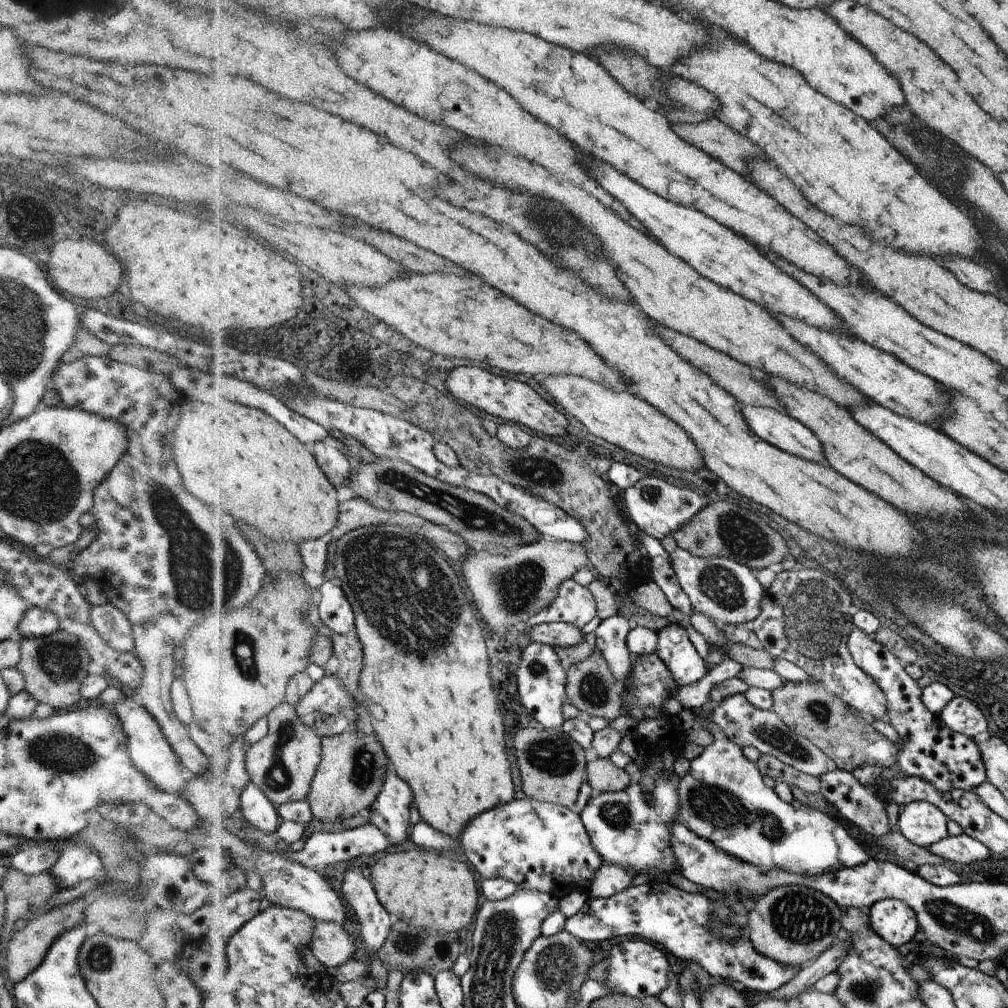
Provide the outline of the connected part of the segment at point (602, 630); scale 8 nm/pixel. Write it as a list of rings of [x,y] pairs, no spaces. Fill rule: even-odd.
[[[620,614],[602,619],[594,630],[595,647],[602,652],[604,660],[610,665],[615,677],[630,688],[632,676],[632,655],[626,648],[626,634],[631,630],[630,619]]]

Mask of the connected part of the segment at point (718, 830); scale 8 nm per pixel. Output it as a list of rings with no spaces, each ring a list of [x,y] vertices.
[[[733,677],[716,684],[710,691],[710,699],[700,708],[694,710],[695,714],[700,712],[700,718],[704,720],[704,729],[712,734],[713,742],[704,748],[704,752],[690,762],[690,769],[683,778],[679,778],[678,796],[681,800],[680,822],[694,834],[711,842],[716,848],[723,850],[726,854],[758,866],[762,874],[768,874],[770,870],[786,870],[794,874],[816,876],[824,872],[838,872],[840,868],[852,868],[860,866],[870,859],[864,846],[840,824],[804,803],[793,799],[792,802],[784,802],[778,798],[778,794],[764,784],[762,773],[757,765],[746,758],[744,749],[735,741],[726,737],[724,732],[708,720],[710,712],[728,696],[734,693],[745,693],[750,686],[738,677]]]

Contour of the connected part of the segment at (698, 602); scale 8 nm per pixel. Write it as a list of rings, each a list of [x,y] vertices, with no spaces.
[[[680,547],[669,555],[672,570],[682,590],[688,594],[694,613],[705,614],[723,625],[743,624],[744,626],[749,626],[750,622],[761,614],[761,603],[766,588],[758,580],[755,569],[726,557],[694,556],[693,553]]]

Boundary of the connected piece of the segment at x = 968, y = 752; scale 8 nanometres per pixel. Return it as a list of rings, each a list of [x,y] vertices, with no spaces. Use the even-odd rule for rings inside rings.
[[[854,628],[848,647],[862,672],[873,677],[886,694],[889,710],[884,722],[888,722],[902,739],[902,744],[897,747],[898,766],[902,768],[902,774],[920,776],[942,791],[952,788],[974,791],[974,788],[987,781],[977,739],[950,730],[938,714],[926,708],[922,700],[923,690],[890,650],[878,644],[874,636],[862,632],[860,628]]]

